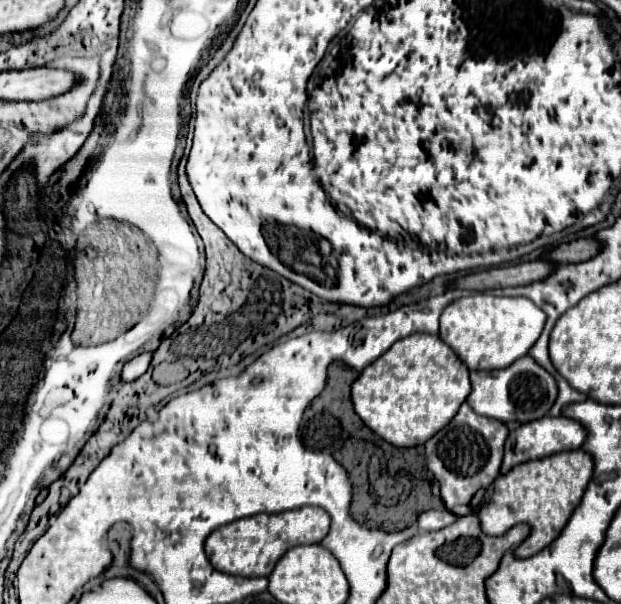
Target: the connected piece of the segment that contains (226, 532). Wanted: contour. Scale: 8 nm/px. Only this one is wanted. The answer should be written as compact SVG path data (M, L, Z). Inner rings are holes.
M300 507L292 511L282 511L274 515L252 515L246 519L236 519L220 529L214 529L206 543L206 555L210 563L228 575L241 577L268 577L276 561L296 545L320 543L330 529L330 517L320 507Z

